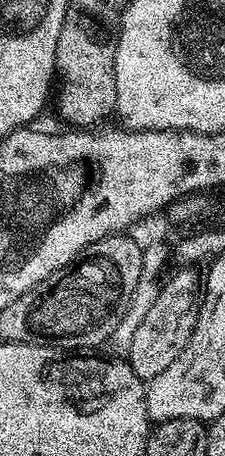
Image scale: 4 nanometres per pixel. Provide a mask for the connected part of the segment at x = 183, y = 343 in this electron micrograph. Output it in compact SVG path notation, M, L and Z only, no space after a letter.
M184 266L176 271L180 272L174 273L172 277L169 275L161 283L158 298L154 298L154 306L150 306L146 318L142 318L134 333L134 342L126 350L126 359L132 365L134 374L138 374L138 378L145 382L162 374L162 370L166 370L166 366L170 366L170 362L174 362L174 358L186 350L200 316L198 297L202 292L201 273L199 276L197 269L192 266Z

